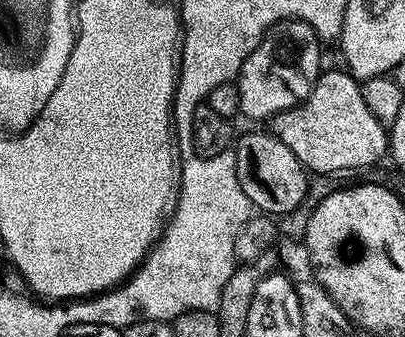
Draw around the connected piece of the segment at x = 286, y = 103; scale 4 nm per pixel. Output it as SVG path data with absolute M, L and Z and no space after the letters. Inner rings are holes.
M281 21L262 40L242 63L240 75L235 82L240 92L240 112L246 118L260 121L271 119L304 104L312 94L321 75L320 48L322 42L305 21Z

